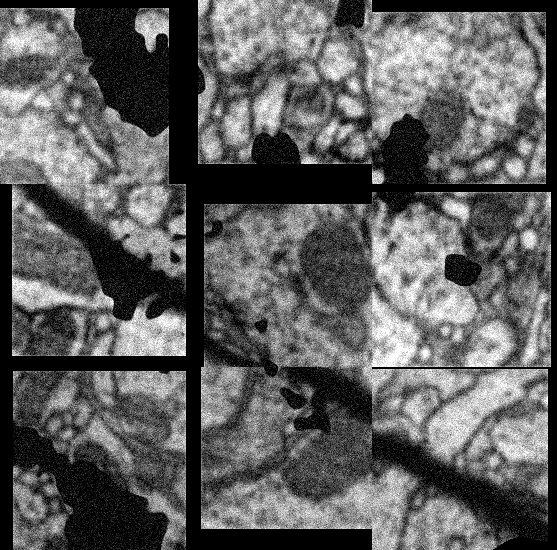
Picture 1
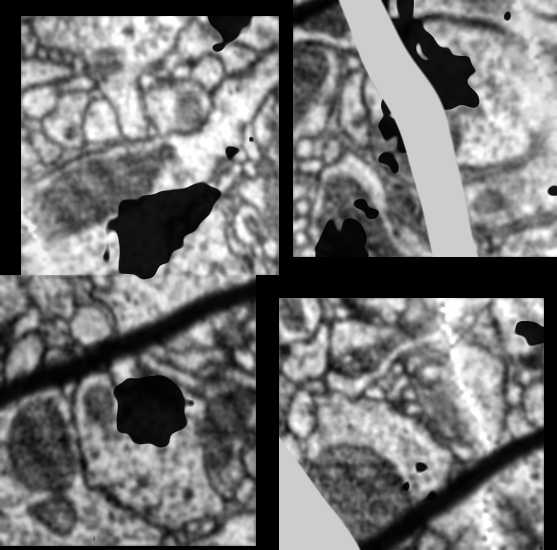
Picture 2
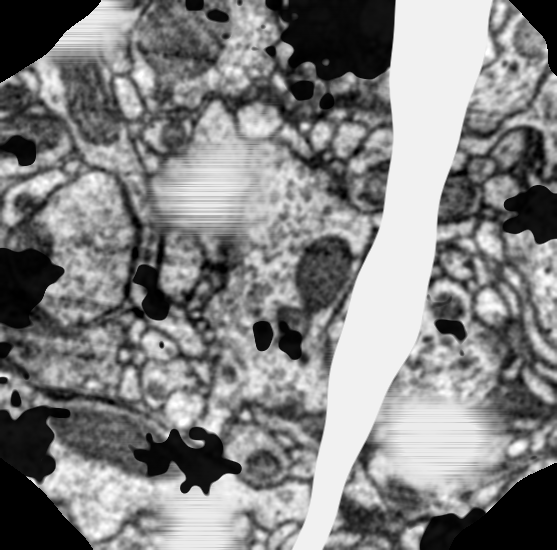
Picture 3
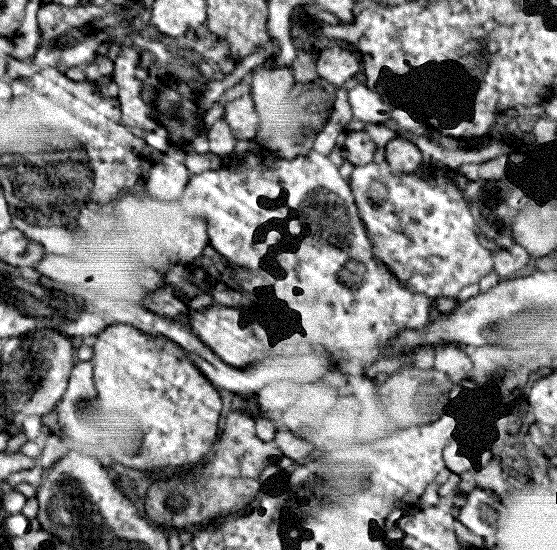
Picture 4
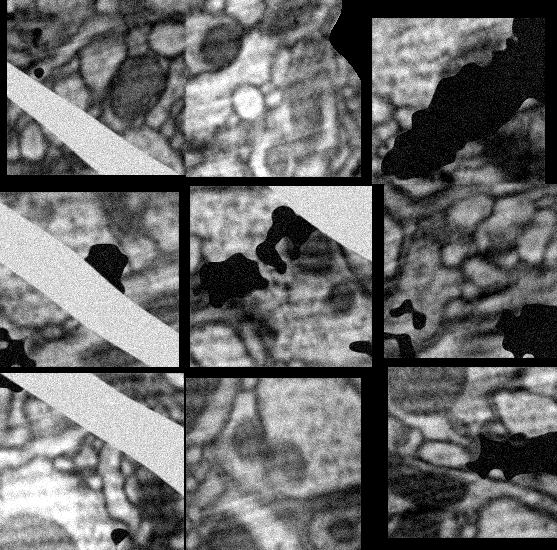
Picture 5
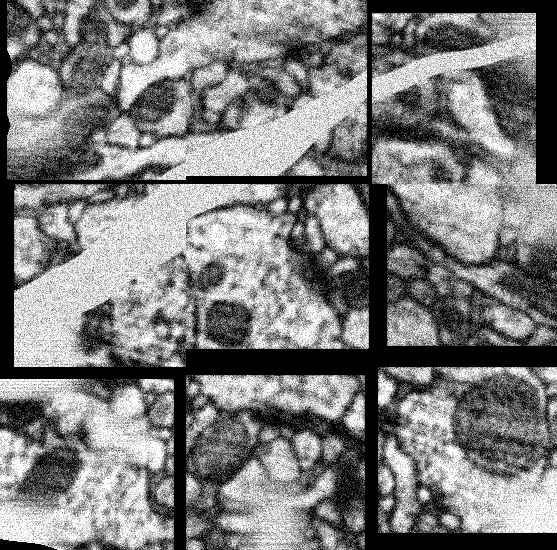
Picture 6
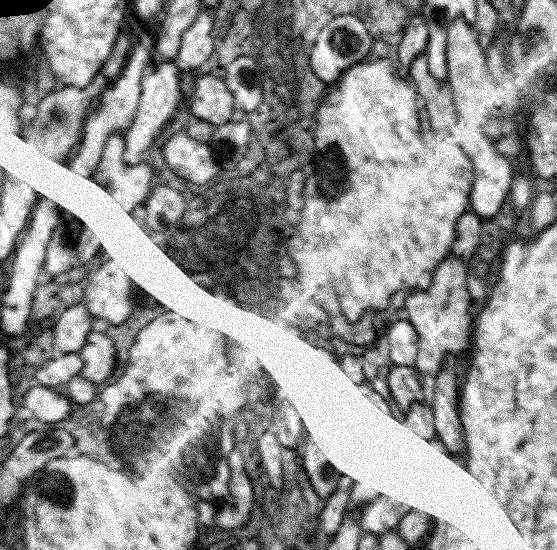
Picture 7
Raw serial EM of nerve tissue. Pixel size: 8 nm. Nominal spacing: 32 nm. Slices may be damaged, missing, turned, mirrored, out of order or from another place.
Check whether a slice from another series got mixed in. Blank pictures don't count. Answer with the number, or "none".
7

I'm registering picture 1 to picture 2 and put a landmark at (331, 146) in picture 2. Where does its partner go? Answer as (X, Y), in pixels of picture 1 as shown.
(80, 418)

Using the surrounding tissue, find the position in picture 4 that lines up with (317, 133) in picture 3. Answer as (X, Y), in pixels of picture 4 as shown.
(216, 139)

